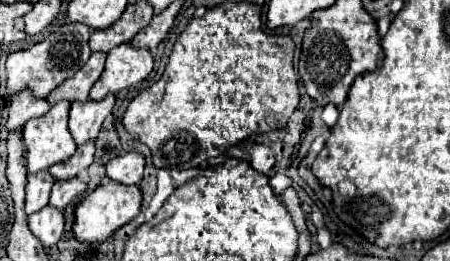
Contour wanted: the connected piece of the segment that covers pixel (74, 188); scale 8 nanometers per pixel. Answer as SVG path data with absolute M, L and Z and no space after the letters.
M69 179L69 181L55 181L51 197L49 197L49 205L57 207L57 209L65 209L75 197L83 195L87 189L87 185L81 179Z

